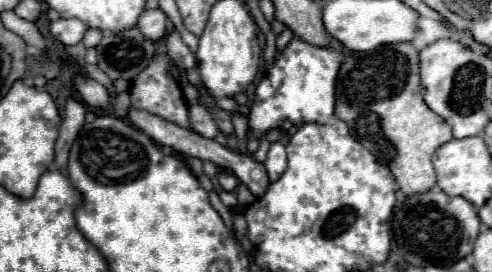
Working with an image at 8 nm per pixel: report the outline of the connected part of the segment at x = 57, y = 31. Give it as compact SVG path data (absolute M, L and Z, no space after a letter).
M57 19L51 23L51 35L63 45L77 45L85 35L85 23L79 19Z

